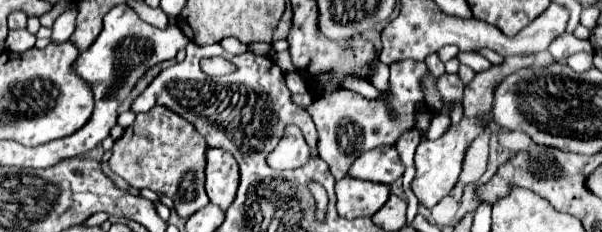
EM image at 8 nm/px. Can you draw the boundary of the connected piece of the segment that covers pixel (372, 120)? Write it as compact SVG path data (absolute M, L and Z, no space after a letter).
M403 59L391 63L389 71L389 91L383 91L381 99L365 99L355 91L337 89L325 97L315 99L307 107L319 133L317 153L329 165L335 181L347 175L351 161L357 159L363 151L383 145L395 145L405 131L415 129L415 111L421 103L425 103L423 79L429 75L429 69L423 61Z

